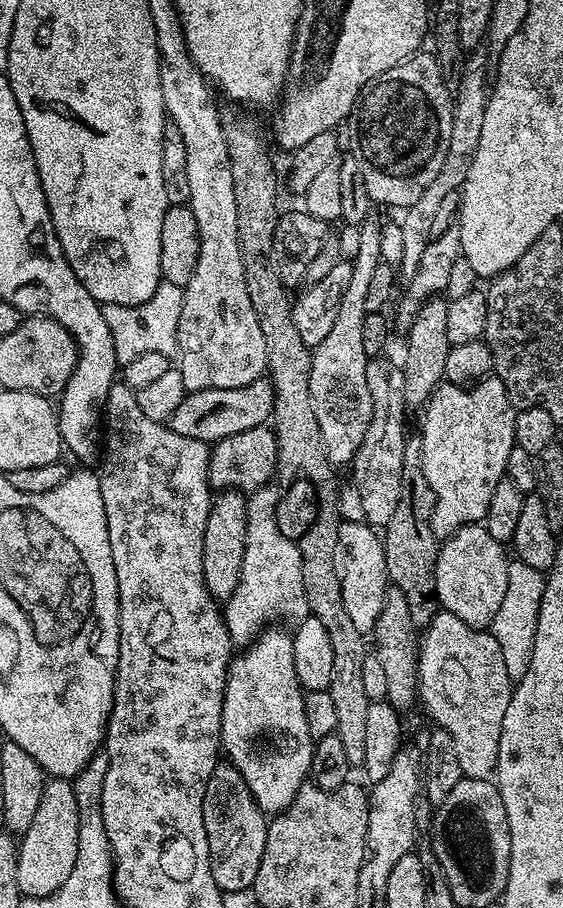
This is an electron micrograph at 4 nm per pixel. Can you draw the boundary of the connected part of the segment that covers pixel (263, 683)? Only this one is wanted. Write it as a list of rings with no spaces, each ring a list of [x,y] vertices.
[[[287,633],[276,634],[274,636],[265,635],[254,647],[251,647],[245,656],[237,655],[233,659],[228,673],[228,689],[224,691],[224,706],[222,708],[222,726],[220,727],[220,743],[225,753],[230,752],[229,759],[236,764],[237,768],[243,773],[245,780],[251,786],[253,796],[257,803],[264,809],[265,813],[276,814],[285,807],[296,794],[299,784],[303,781],[302,777],[312,769],[312,758],[314,755],[314,741],[310,730],[306,726],[303,693],[299,684],[296,683],[296,671],[294,670],[294,654],[292,653],[292,637]]]

